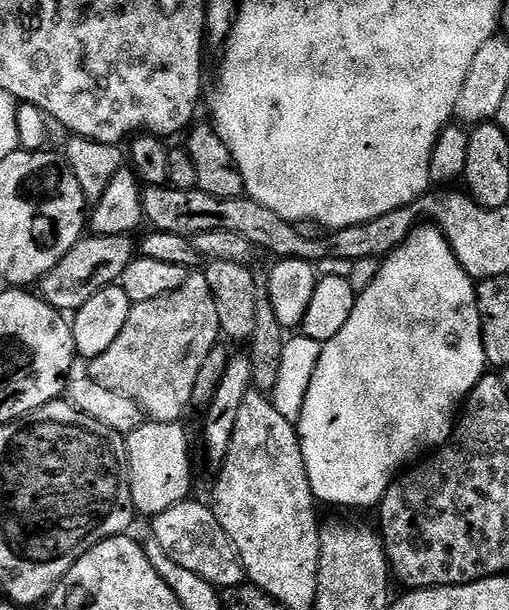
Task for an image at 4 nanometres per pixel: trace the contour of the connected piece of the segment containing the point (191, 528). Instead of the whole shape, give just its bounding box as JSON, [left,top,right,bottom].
[152,500,243,588]

